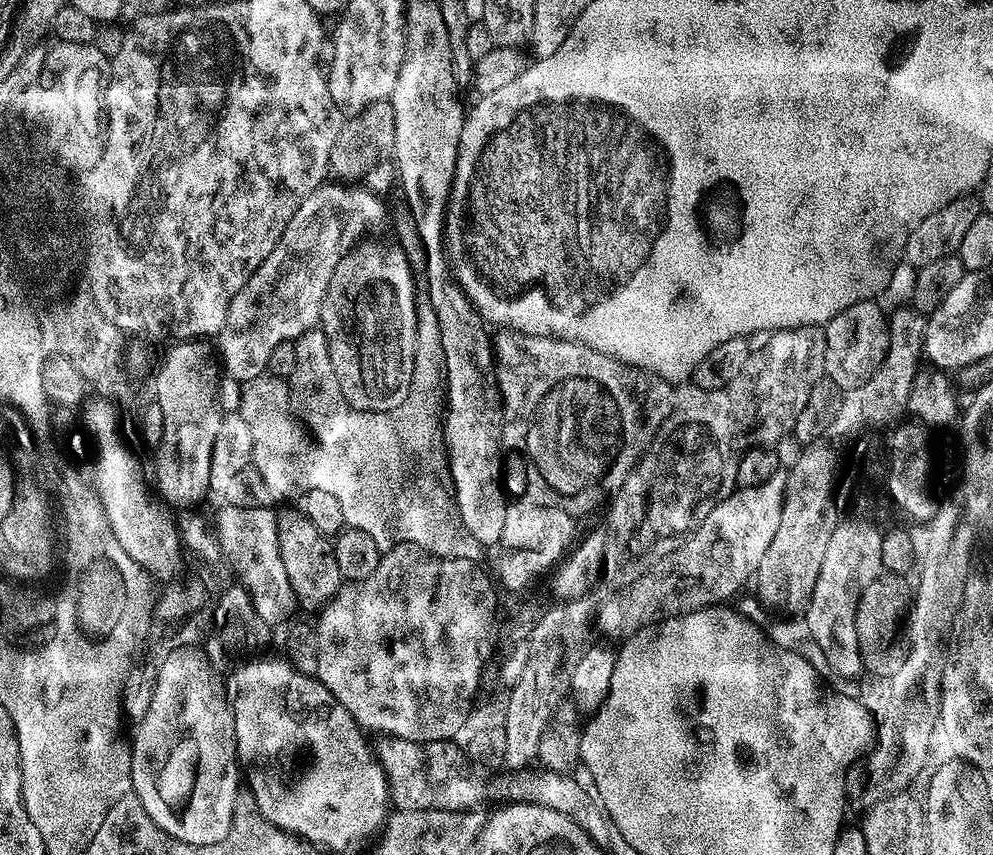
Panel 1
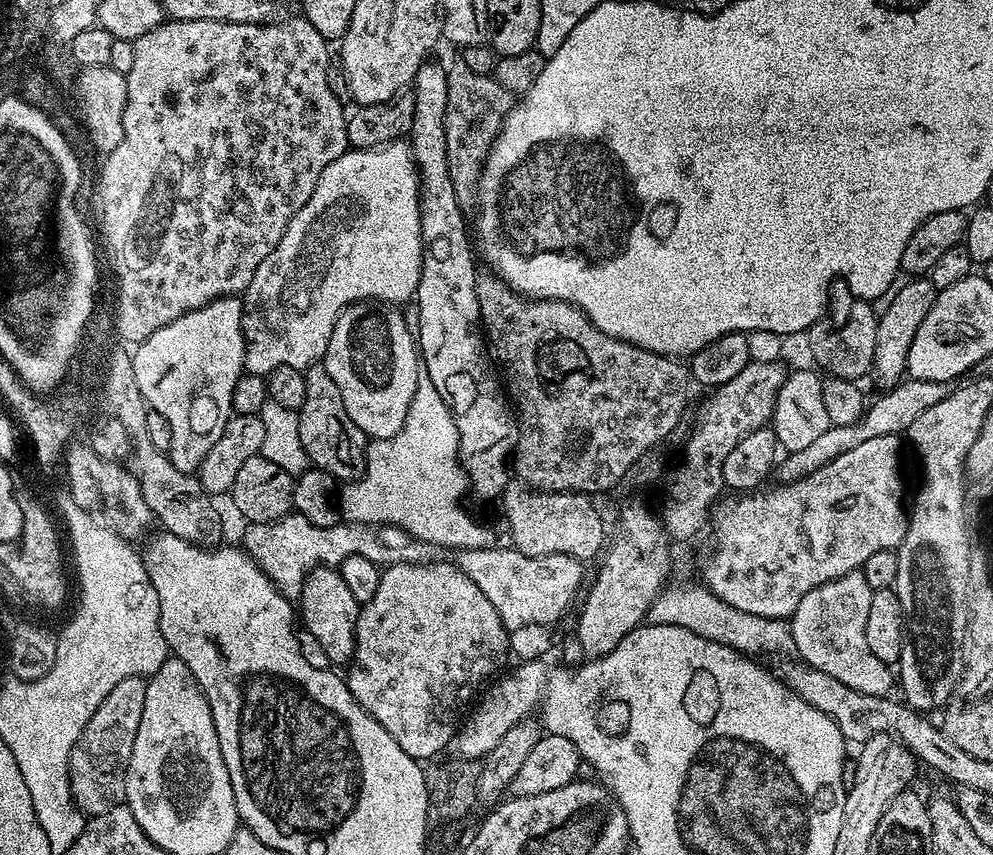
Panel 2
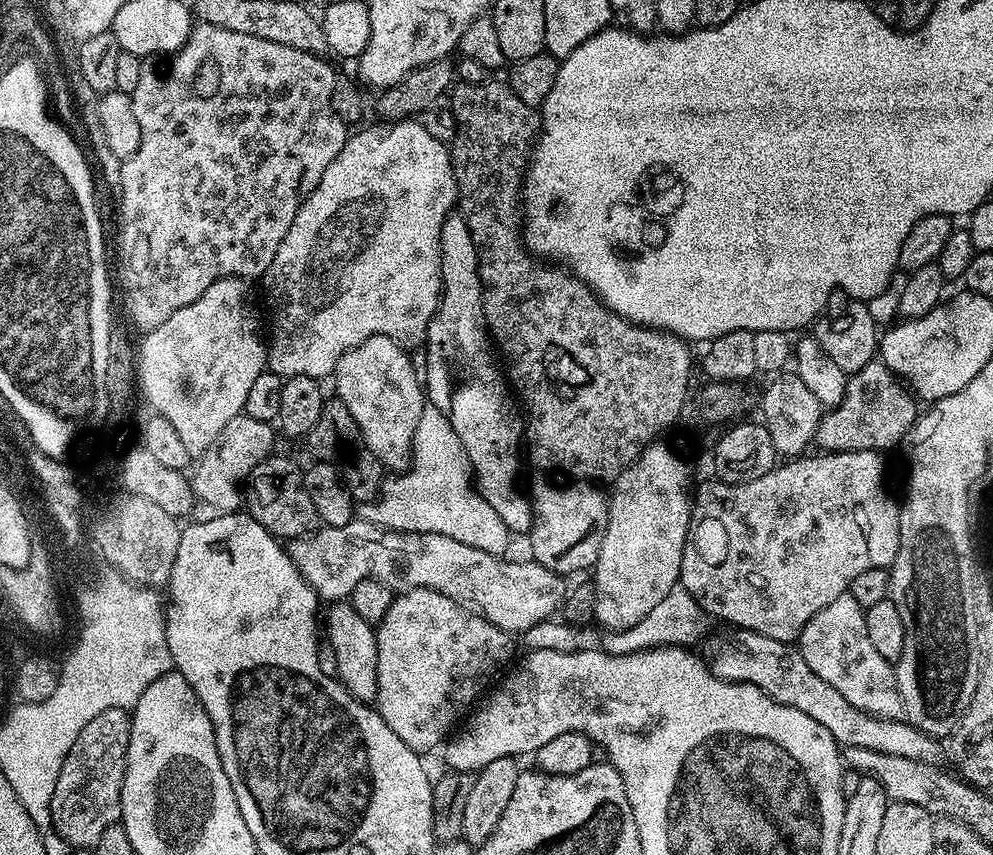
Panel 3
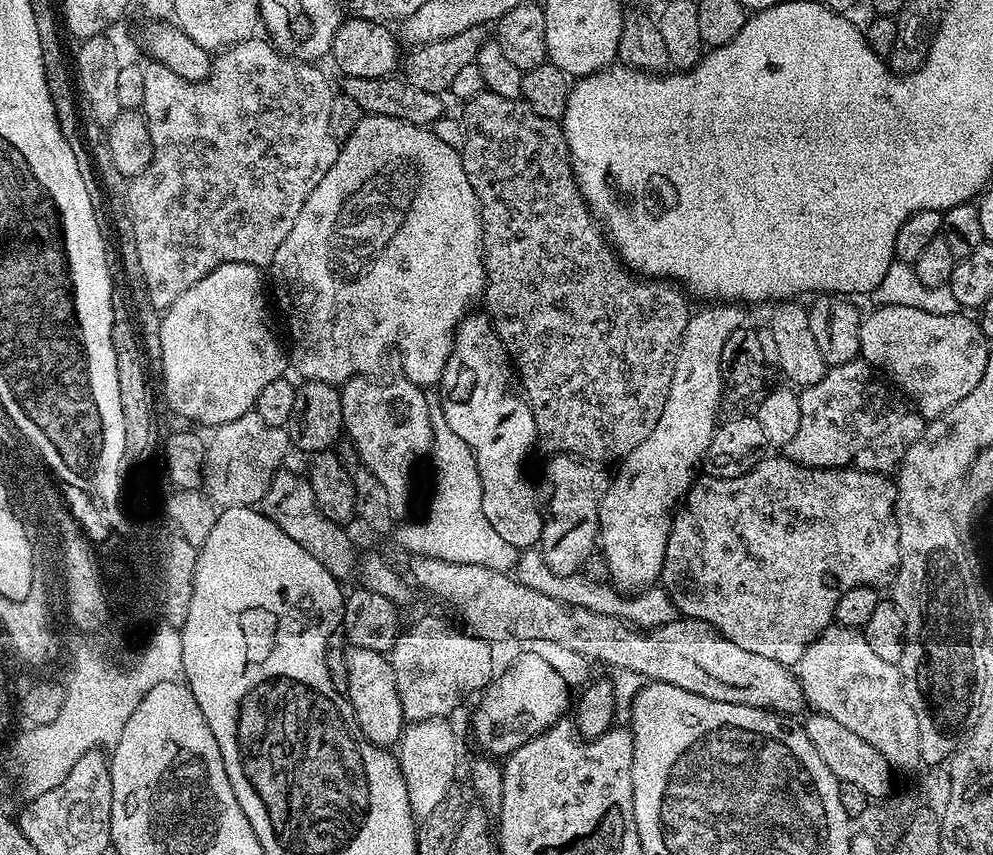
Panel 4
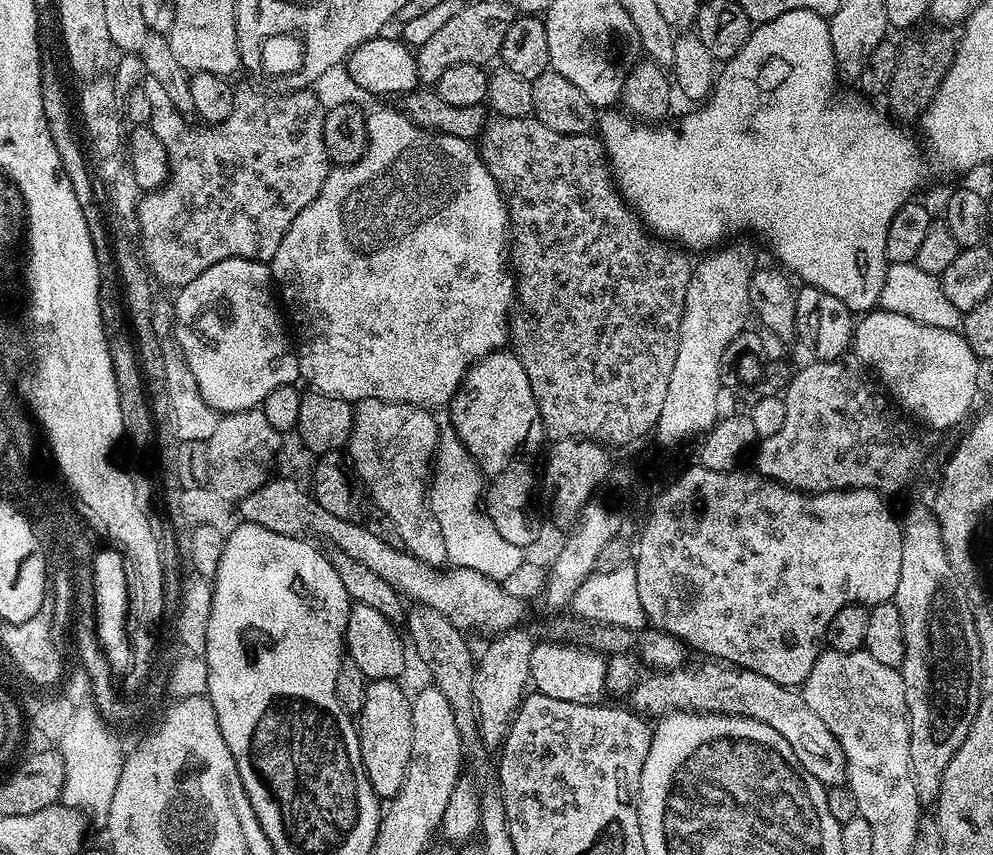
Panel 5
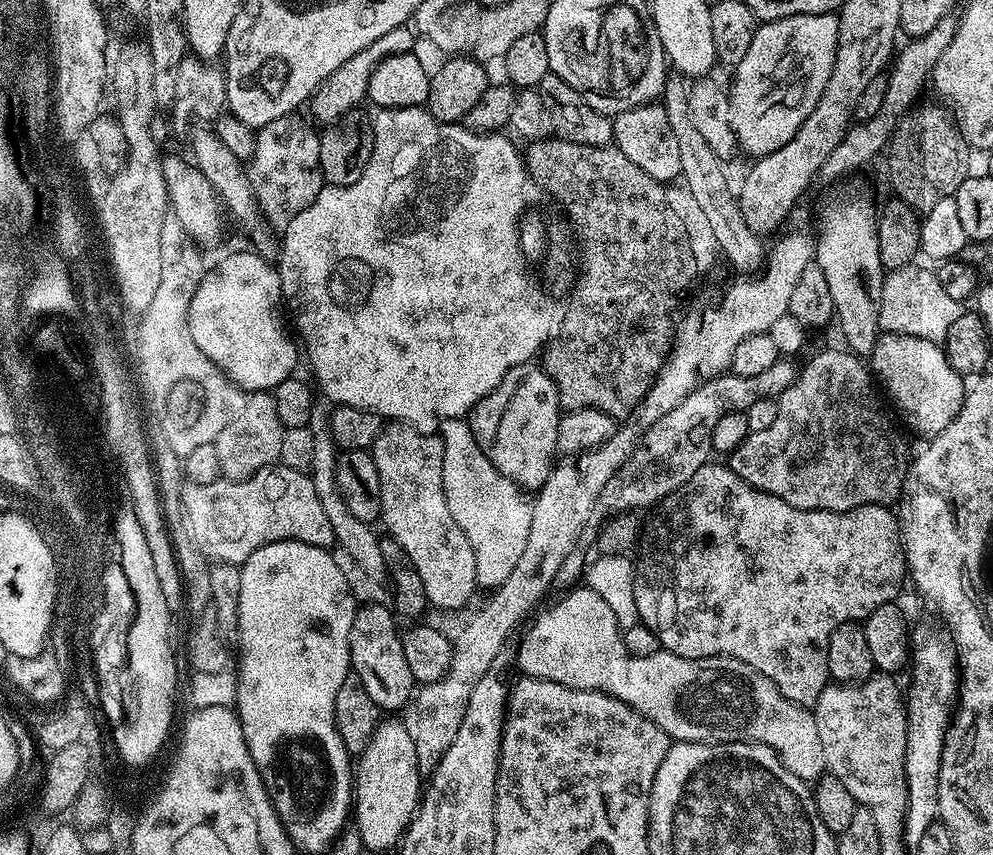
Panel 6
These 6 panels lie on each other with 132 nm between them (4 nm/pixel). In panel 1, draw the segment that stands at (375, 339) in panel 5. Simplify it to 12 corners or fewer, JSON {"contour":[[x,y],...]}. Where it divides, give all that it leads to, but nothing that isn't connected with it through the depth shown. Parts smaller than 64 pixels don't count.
{"contour":[[325,182],[234,294],[223,371],[247,382],[320,323],[345,255],[380,216]]}

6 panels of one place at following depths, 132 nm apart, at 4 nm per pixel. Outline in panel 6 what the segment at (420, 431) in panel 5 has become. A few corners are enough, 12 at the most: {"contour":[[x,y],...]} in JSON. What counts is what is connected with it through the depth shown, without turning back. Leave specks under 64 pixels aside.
{"contour":[[439,435],[371,446],[387,535],[435,608],[475,592],[474,546],[444,493]]}

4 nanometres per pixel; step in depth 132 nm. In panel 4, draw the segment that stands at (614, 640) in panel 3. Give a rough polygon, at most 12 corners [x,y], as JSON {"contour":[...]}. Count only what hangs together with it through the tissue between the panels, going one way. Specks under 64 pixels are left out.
{"contour":[[536,548],[517,555],[522,586],[618,616],[640,630],[678,616],[663,587],[625,594],[581,574],[554,574]]}

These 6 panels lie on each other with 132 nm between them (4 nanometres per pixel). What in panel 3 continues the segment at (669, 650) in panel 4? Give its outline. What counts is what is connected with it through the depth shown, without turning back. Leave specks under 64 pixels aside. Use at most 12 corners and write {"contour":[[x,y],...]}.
{"contour":[[713,631],[702,659],[822,722],[844,748],[941,763],[941,741],[850,706],[799,647]]}

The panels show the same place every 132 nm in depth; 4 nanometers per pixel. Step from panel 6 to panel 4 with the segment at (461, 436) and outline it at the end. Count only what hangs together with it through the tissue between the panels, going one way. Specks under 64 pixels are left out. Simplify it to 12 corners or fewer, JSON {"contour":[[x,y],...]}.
{"contour":[[428,401],[428,517],[394,537],[413,557],[511,573],[518,549],[482,514],[474,454]]}

